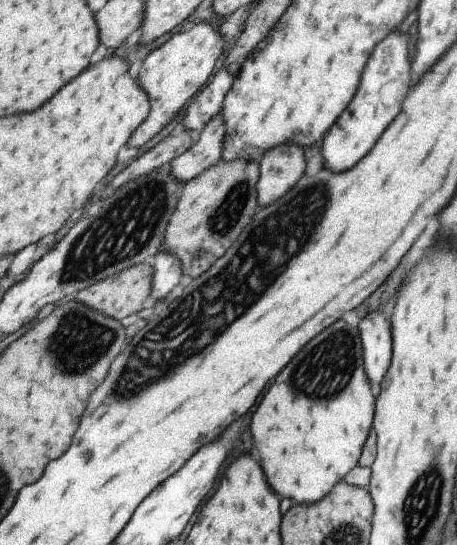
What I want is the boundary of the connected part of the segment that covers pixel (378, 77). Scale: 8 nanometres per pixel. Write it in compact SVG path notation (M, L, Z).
M388 33L384 41L374 45L366 67L360 75L360 85L346 105L346 109L336 117L332 129L328 129L324 143L320 147L324 165L334 173L350 169L360 157L364 157L374 141L382 135L382 131L390 125L400 109L400 101L404 99L410 85L410 61L408 61L408 37L400 33Z

